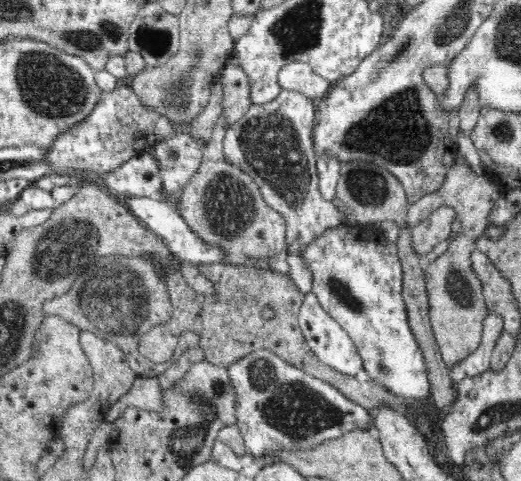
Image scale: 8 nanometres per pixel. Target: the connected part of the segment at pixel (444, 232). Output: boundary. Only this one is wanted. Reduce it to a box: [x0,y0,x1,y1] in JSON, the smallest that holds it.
[412,206,457,254]

